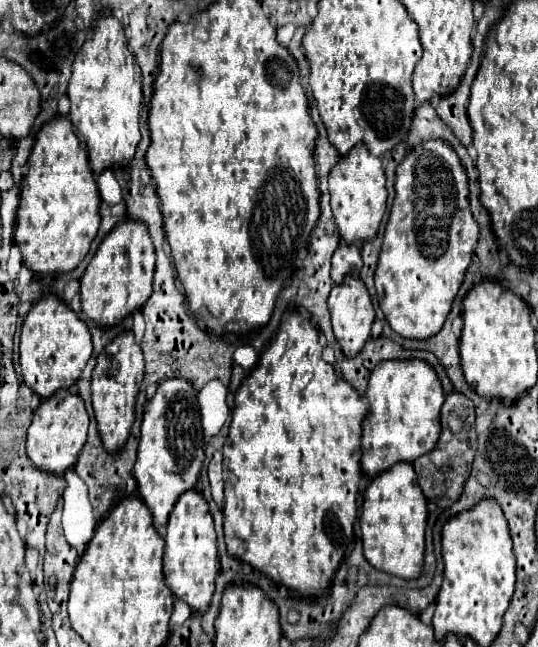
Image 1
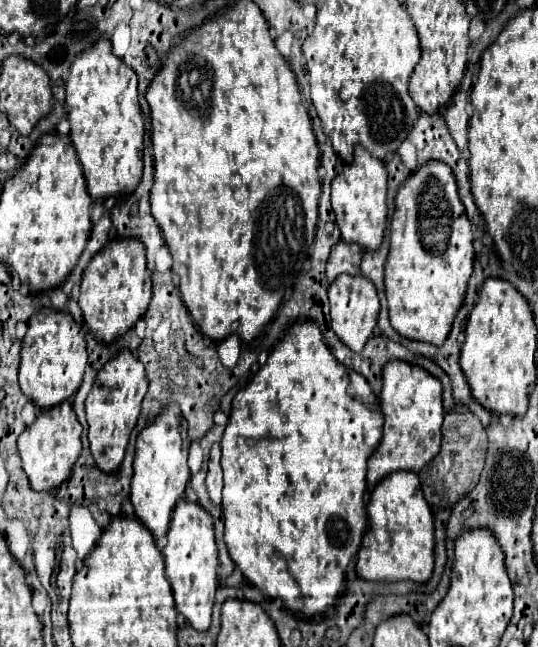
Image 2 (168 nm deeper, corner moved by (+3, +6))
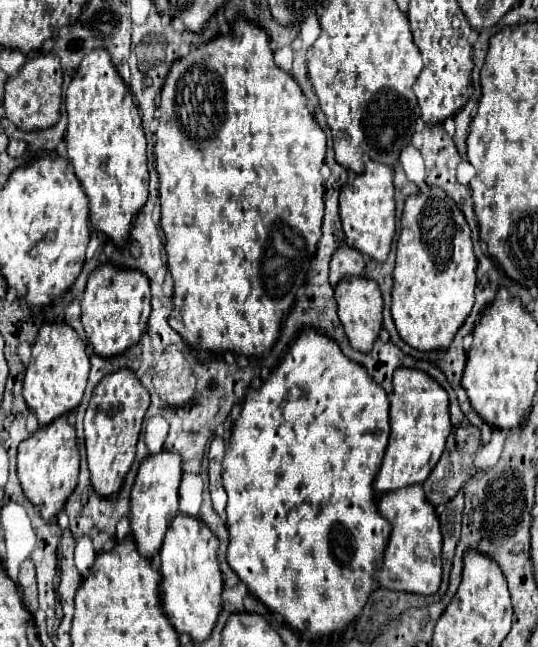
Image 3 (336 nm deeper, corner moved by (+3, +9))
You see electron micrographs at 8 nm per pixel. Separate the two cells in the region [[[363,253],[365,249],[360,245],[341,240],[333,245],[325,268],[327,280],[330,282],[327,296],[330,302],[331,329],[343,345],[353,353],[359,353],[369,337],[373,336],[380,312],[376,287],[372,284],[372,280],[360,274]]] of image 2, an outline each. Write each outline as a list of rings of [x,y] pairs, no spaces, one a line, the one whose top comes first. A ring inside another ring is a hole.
[[[341,240],[333,245],[326,263],[327,280],[333,283],[339,276],[353,276],[360,274],[360,262],[365,253],[360,245],[346,243]]]
[[[362,274],[353,276],[339,276],[328,287],[328,299],[330,306],[331,329],[340,338],[346,348],[359,353],[366,345],[370,336],[373,336],[377,327],[378,315],[380,312],[380,302],[376,287],[372,280]]]

